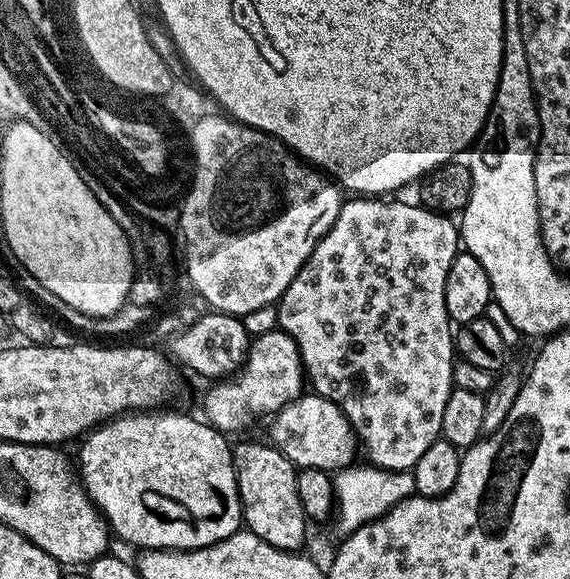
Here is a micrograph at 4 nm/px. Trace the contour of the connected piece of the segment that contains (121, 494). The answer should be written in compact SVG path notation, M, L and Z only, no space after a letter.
M153 409L149 412L144 413L128 413L125 415L120 415L106 423L100 423L98 427L86 432L82 436L81 442L78 444L79 447L79 463L77 459L77 474L79 476L79 482L83 484L83 488L87 491L87 496L94 501L95 507L103 515L104 519L107 521L108 528L112 532L115 531L124 539L127 543L132 543L133 546L139 547L138 549L174 549L176 551L191 551L194 547L208 547L213 545L217 541L221 541L225 537L229 537L234 531L240 530L241 524L243 523L243 510L239 504L239 490L237 489L237 481L235 480L235 461L233 458L233 447L229 442L227 444L228 436L224 432L216 431L210 423L204 421L202 418L194 419L191 415L162 415L164 412L159 409Z

